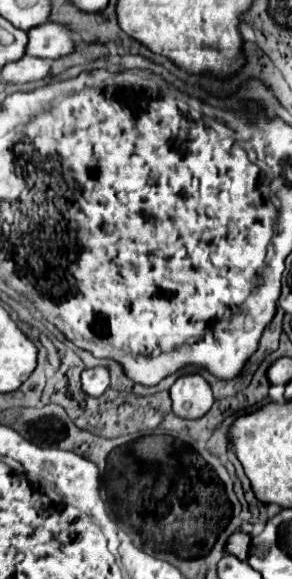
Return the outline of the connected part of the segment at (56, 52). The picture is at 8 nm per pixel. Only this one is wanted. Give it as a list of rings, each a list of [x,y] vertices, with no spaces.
[[[44,23],[28,31],[28,55],[58,59],[70,51],[74,51],[74,41],[70,37],[70,29],[64,25]]]

